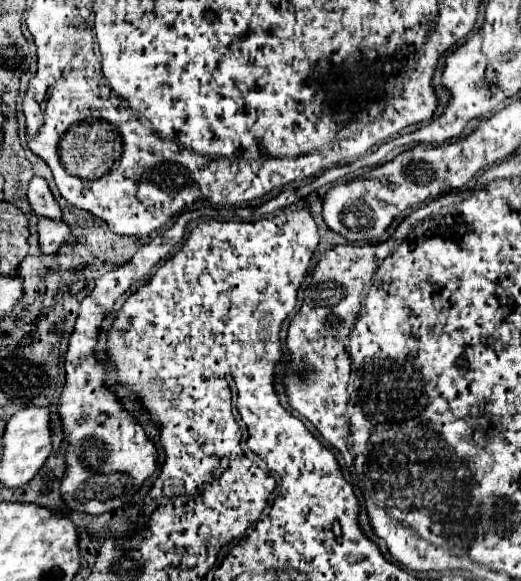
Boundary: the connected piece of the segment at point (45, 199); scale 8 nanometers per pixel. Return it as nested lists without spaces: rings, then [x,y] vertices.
[[[41,176],[31,178],[27,198],[29,198],[31,208],[37,216],[47,216],[47,218],[53,218],[53,220],[61,220],[61,208],[57,204],[55,196],[51,194],[45,178],[41,178]]]

